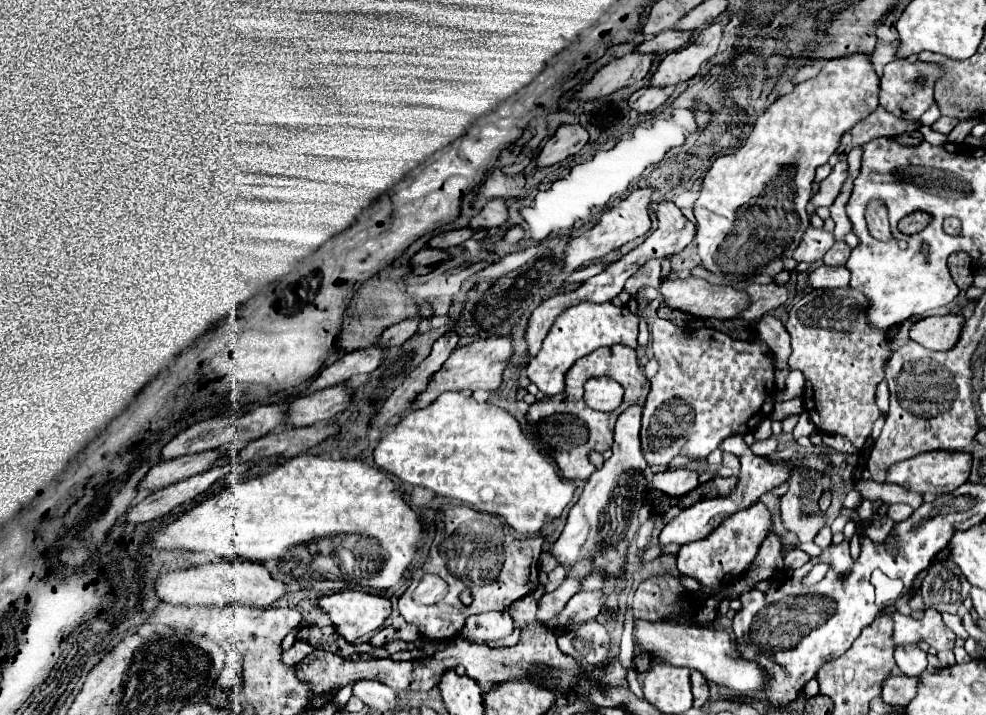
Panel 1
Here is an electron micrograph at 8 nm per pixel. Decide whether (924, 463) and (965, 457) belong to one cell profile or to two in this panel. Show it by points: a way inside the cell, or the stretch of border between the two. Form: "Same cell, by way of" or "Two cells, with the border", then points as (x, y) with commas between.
Same cell, by way of (926, 469)

